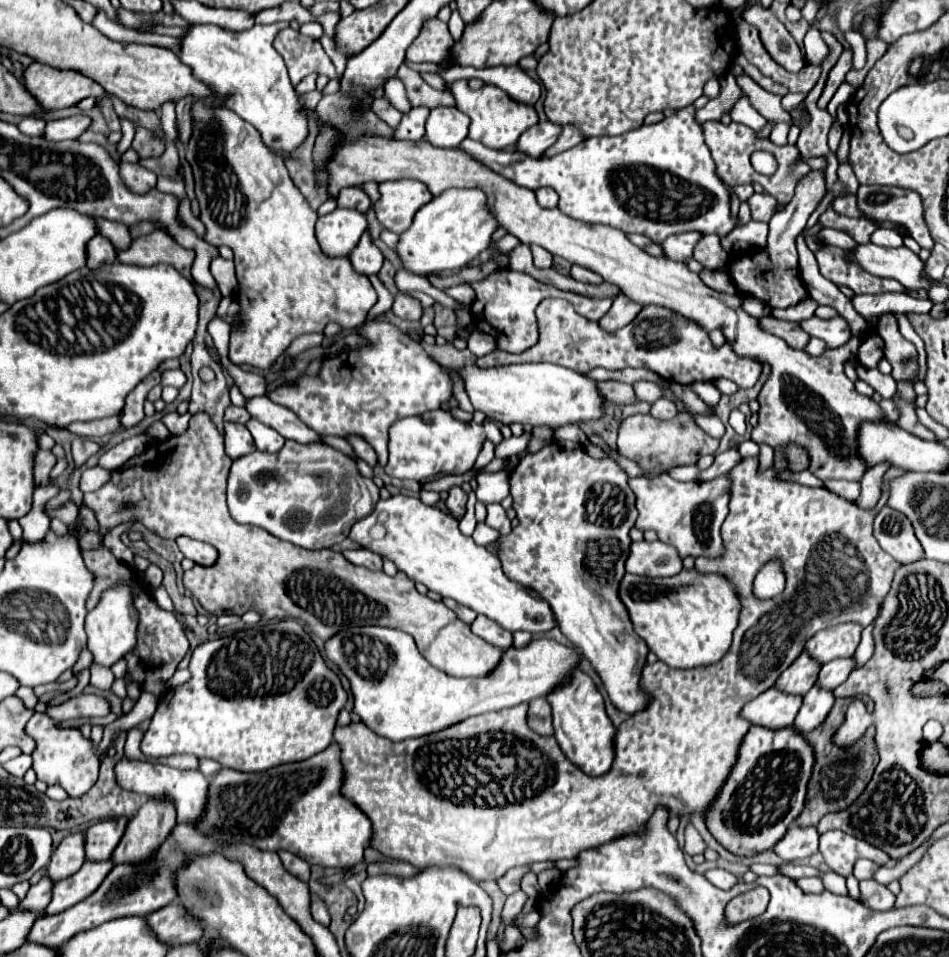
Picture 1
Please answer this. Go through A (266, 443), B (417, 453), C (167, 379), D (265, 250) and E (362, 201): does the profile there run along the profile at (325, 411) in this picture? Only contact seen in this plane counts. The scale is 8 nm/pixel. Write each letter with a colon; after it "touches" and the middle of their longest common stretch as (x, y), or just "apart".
A: apart
B: touches (396, 421)
C: apart
D: touches (373, 305)
E: apart

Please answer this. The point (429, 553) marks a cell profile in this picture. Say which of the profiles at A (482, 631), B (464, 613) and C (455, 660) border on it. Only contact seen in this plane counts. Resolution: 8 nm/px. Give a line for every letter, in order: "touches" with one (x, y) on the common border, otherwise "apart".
A: touches (496, 623)
B: touches (462, 604)
C: touches (407, 575)

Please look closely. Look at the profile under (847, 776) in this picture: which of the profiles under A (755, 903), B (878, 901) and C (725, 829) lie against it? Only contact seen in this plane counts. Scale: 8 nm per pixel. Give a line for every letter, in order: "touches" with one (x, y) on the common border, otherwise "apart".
A: apart
B: apart
C: touches (811, 775)

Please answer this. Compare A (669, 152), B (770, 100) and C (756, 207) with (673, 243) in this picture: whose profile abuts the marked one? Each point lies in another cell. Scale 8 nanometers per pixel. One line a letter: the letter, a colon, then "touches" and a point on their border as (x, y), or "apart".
A: touches (683, 231)
B: apart
C: apart

